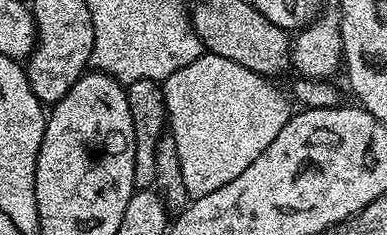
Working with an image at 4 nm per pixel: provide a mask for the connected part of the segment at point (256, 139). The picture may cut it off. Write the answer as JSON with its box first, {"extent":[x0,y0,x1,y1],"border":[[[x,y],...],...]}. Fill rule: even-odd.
{"extent":[163,52,292,199],"border":[[[210,52],[163,79],[169,135],[176,140],[182,179],[192,199],[209,196],[229,180],[237,180],[289,124],[292,99],[271,82],[270,77]]]}

